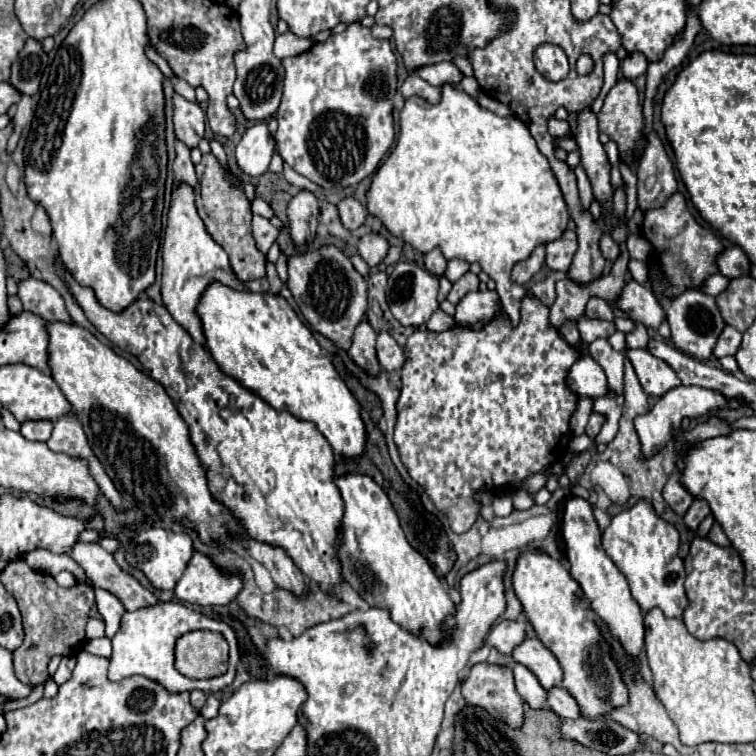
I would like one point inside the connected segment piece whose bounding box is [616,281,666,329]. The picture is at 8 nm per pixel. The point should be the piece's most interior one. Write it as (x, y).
(638, 301)

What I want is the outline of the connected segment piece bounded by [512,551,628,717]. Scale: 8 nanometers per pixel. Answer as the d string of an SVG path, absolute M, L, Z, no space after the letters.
M524 551L516 559L512 587L522 609L532 623L538 639L556 655L564 669L562 685L576 697L584 717L602 717L616 705L628 703L628 689L620 677L616 663L610 659L608 645L596 627L596 615L588 609L580 585L572 581L564 565L540 551Z

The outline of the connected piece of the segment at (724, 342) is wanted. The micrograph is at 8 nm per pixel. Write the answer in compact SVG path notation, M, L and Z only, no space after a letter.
M726 325L724 333L718 337L718 343L716 343L716 349L714 349L714 357L722 359L726 355L736 355L740 343L742 343L742 333L738 329L732 329L730 325Z

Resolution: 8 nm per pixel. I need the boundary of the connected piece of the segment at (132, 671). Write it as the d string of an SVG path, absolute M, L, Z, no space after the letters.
M168 601L168 603L158 603L156 607L146 607L146 609L138 609L138 611L126 611L124 617L122 617L122 625L118 629L118 633L114 635L112 639L112 657L110 657L110 667L108 667L108 679L110 681L120 681L124 677L132 677L132 675L144 675L156 683L160 683L162 687L168 689L168 693L182 693L182 691L194 691L194 689L200 689L200 691L210 691L210 693L216 693L220 689L224 689L226 685L230 685L234 681L234 675L236 675L236 665L238 665L238 643L236 643L236 637L234 637L234 631L222 623L222 635L226 637L228 645L232 651L232 659L230 657L230 663L228 663L228 671L220 677L212 677L212 679L188 679L184 677L182 673L176 671L174 667L174 645L176 645L176 639L182 637L184 633L188 631L196 631L200 629L200 621L202 621L202 615L184 607L182 603L176 603L176 601Z

